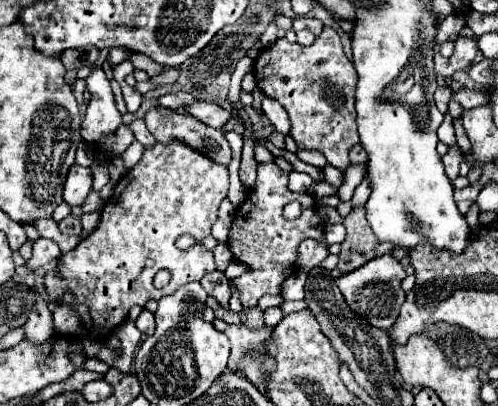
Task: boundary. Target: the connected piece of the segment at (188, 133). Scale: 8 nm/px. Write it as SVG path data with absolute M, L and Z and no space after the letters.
M157 106L145 116L145 124L159 144L171 144L171 140L179 140L217 164L227 166L231 162L231 148L225 140L225 132L199 124L199 120L183 110Z

